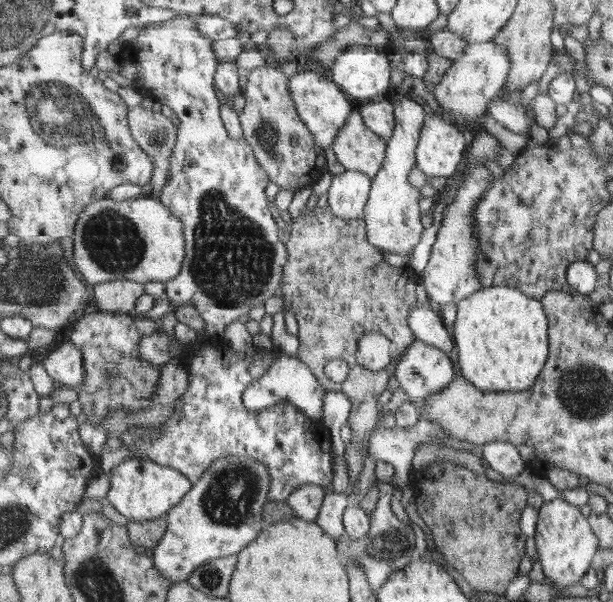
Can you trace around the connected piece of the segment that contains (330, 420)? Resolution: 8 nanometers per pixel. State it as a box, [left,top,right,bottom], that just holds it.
[320,391,353,455]

